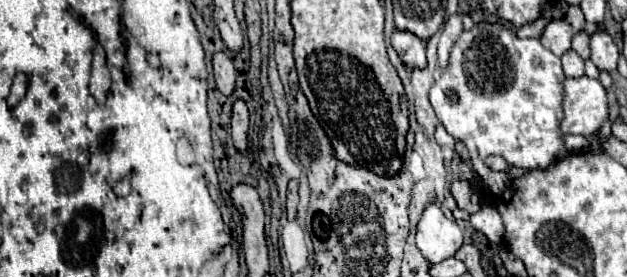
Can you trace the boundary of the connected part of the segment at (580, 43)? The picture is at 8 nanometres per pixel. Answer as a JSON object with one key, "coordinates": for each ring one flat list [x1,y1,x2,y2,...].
{"coordinates":[[578,32,578,34,574,34,574,38,572,38,572,48,574,48,584,60,590,58,590,46,588,46,588,42,590,42,590,34,588,34,588,32]]}

